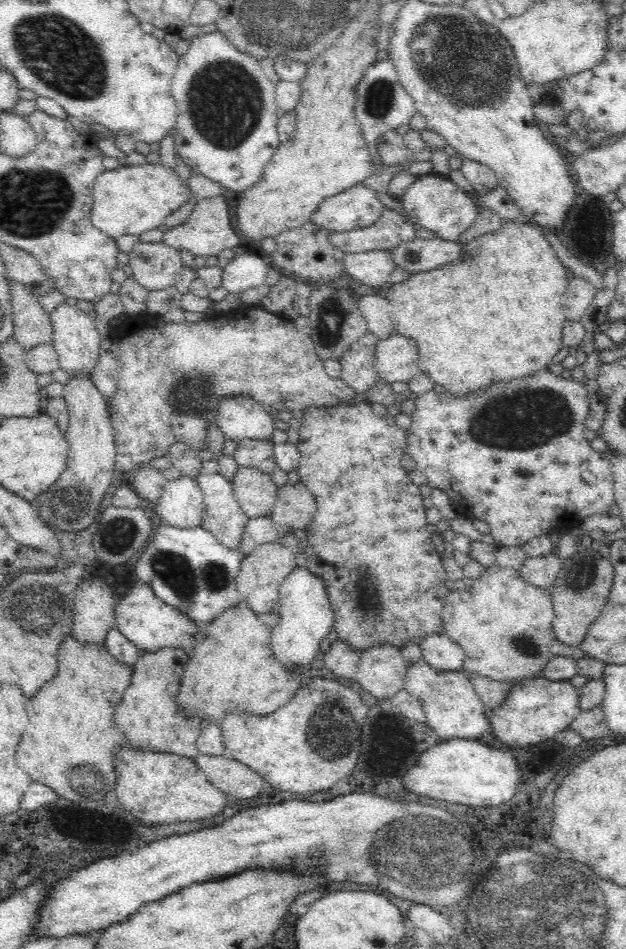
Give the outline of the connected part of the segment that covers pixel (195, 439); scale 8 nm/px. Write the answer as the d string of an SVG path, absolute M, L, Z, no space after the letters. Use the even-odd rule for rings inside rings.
M250 304L238 306L236 309L228 310L223 314L219 314L214 318L205 318L203 321L188 322L186 320L181 323L167 323L162 316L142 314L140 318L136 316L134 320L126 320L124 326L117 325L112 329L111 336L111 351L118 361L117 382L118 388L110 398L108 406L108 415L112 422L114 430L114 442L116 446L116 466L114 470L120 472L129 472L132 469L137 469L142 465L148 465L149 462L157 457L165 456L169 452L170 446L174 442L182 442L187 444L192 449L203 450L207 449L206 431L208 424L216 424L216 413L218 412L218 402L220 398L230 398L230 396L250 396L253 400L260 402L260 405L274 417L278 411L294 411L304 410L312 406L332 407L337 405L345 405L350 399L358 397L357 393L347 386L341 377L332 378L326 373L325 366L322 360L316 356L314 345L310 335L304 335L294 327L293 320L276 313L270 312L260 304Z

